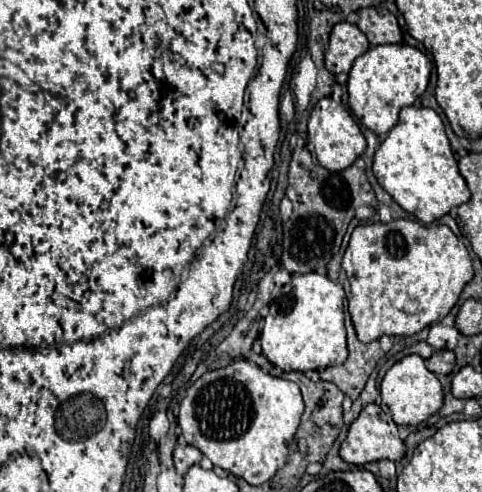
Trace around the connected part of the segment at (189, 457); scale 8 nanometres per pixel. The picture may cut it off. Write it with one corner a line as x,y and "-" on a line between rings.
177,445
173,451
173,461
175,461
175,471
179,475
185,475
189,467
197,465
203,459
203,453
191,445

